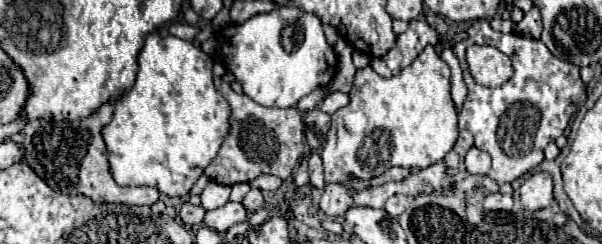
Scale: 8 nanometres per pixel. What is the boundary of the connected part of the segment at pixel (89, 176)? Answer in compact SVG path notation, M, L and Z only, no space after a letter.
M108 99L106 103L102 103L92 115L82 117L78 121L44 121L42 127L34 133L32 141L26 143L24 149L24 159L26 163L36 171L36 175L40 179L44 179L54 191L66 193L66 195L86 195L96 203L126 203L126 205L154 205L160 197L158 189L154 187L120 187L116 185L116 181L110 175L110 167L108 167L108 157L106 157L106 143L100 135L102 127L112 119L112 111L114 111L114 99Z

